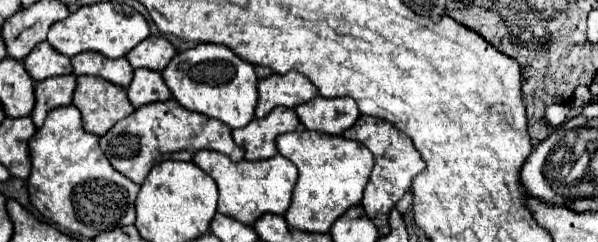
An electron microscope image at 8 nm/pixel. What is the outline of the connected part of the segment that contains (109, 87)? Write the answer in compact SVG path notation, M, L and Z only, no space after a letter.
M94 76L78 78L74 106L82 112L84 128L96 136L104 136L118 120L134 110L122 86Z

